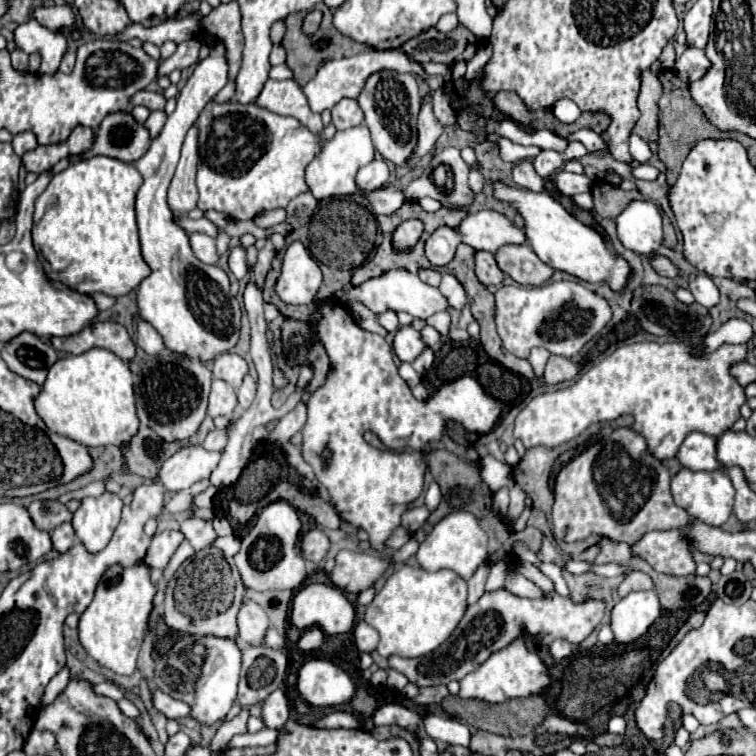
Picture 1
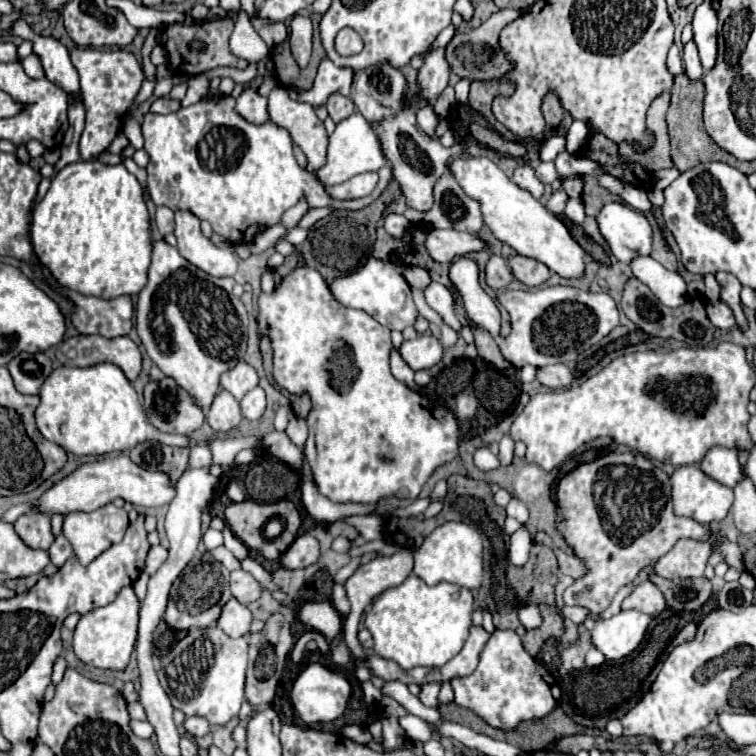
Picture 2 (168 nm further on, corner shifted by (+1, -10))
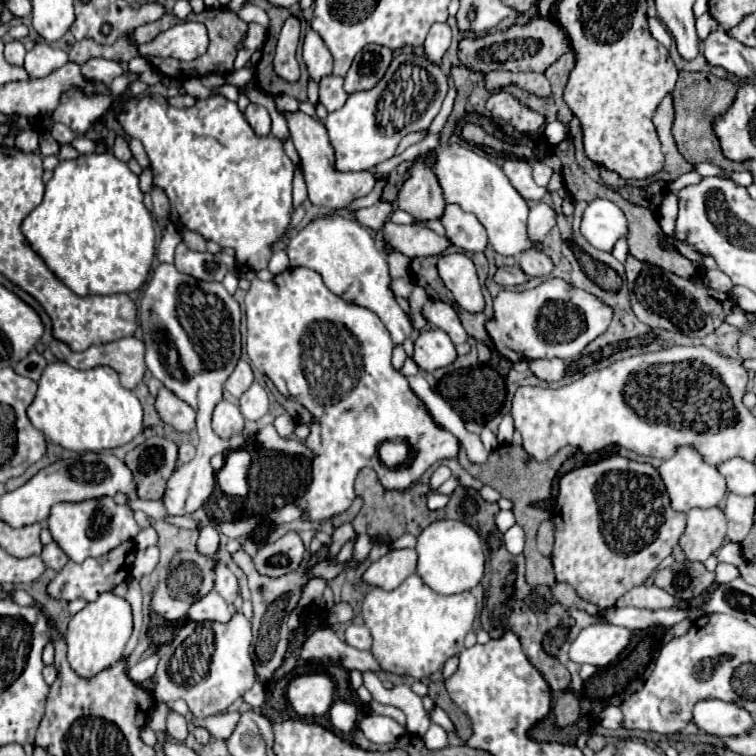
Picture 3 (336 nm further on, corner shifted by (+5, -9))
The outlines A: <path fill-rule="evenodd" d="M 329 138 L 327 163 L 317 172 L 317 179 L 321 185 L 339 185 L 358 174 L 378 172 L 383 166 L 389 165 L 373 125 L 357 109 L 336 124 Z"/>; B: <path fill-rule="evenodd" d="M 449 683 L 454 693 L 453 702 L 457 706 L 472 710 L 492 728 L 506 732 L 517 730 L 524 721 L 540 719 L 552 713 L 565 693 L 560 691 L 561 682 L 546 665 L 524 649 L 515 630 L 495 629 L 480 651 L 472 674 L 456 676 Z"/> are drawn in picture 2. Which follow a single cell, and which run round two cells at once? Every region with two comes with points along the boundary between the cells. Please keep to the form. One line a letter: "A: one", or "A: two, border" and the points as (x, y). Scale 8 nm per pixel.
A: one
B: one

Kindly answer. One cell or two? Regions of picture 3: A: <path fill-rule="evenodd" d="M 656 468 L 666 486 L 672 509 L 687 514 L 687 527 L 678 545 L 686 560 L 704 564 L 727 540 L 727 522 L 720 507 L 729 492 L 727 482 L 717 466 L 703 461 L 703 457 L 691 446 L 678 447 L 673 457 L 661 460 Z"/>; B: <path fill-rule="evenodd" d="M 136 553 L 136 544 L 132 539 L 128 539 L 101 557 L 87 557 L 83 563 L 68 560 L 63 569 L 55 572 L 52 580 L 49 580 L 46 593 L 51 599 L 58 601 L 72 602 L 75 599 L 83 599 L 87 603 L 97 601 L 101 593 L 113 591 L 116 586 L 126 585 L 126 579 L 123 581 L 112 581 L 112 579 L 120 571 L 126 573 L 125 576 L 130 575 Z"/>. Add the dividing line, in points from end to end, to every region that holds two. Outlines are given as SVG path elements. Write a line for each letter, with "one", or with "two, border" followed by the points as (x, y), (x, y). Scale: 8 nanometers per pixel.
A: two, border (719, 506), (716, 505), (710, 508), (696, 507), (692, 508), (687, 514)
B: one

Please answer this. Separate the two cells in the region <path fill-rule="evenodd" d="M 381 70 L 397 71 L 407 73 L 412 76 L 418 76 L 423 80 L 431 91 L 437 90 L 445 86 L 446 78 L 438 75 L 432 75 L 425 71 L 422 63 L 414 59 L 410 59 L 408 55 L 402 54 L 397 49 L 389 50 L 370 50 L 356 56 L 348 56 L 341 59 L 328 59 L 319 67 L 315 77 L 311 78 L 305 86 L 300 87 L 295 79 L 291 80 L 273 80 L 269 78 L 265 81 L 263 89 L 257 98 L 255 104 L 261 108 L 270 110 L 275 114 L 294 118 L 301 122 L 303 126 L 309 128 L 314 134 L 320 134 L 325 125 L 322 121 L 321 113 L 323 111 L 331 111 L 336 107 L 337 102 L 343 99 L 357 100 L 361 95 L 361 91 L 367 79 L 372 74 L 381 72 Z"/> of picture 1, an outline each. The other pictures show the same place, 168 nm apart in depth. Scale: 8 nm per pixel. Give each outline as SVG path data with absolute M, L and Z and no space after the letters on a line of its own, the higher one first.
M374 49L362 54L356 54L356 56L348 56L341 59L328 59L325 63L322 63L321 67L319 67L315 77L311 78L302 89L312 112L321 115L323 111L331 111L333 107L336 107L337 102L340 102L340 100L357 100L361 95L361 91L363 91L369 76L381 72L381 70L407 73L414 77L418 76L425 84L427 84L427 86L429 86L431 91L442 88L446 84L443 83L446 81L446 78L429 74L423 68L422 63L410 59L408 55L402 54L397 49Z
M269 78L254 103L275 114L296 119L314 134L320 134L325 127L322 116L312 112L302 87L295 79Z

